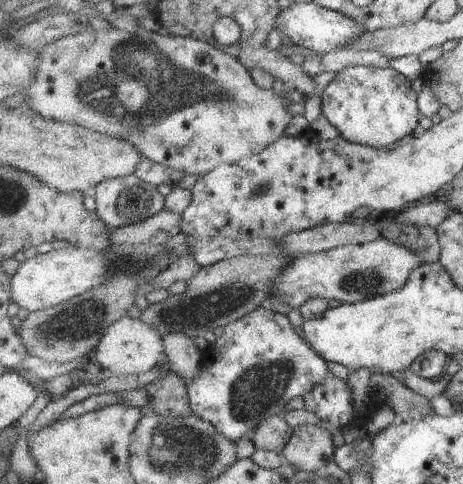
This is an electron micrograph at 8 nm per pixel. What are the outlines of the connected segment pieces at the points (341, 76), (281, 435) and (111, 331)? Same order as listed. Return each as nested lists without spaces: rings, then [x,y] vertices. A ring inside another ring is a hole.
[[[392,66],[379,67],[349,67],[338,72],[336,77],[327,85],[321,95],[321,109],[327,120],[339,130],[345,140],[354,143],[369,145],[379,149],[391,148],[391,144],[403,140],[405,136],[411,136],[420,131],[419,119],[421,117],[418,106],[418,95],[413,90],[411,80],[405,78],[401,72],[397,72]]]
[[[283,415],[270,416],[263,420],[254,430],[255,446],[258,450],[277,451],[287,446],[293,436],[293,427],[284,419]]]
[[[124,316],[115,321],[105,334],[99,338],[95,349],[94,361],[101,366],[104,375],[129,376],[129,374],[145,374],[159,364],[165,353],[164,338],[157,334],[157,330],[145,324],[139,318]]]

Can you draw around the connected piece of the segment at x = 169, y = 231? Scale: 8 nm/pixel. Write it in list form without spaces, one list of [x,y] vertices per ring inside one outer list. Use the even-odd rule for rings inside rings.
[[[163,209],[159,214],[147,220],[109,230],[111,242],[120,245],[143,244],[163,245],[173,236],[182,234],[182,214],[175,214]]]

